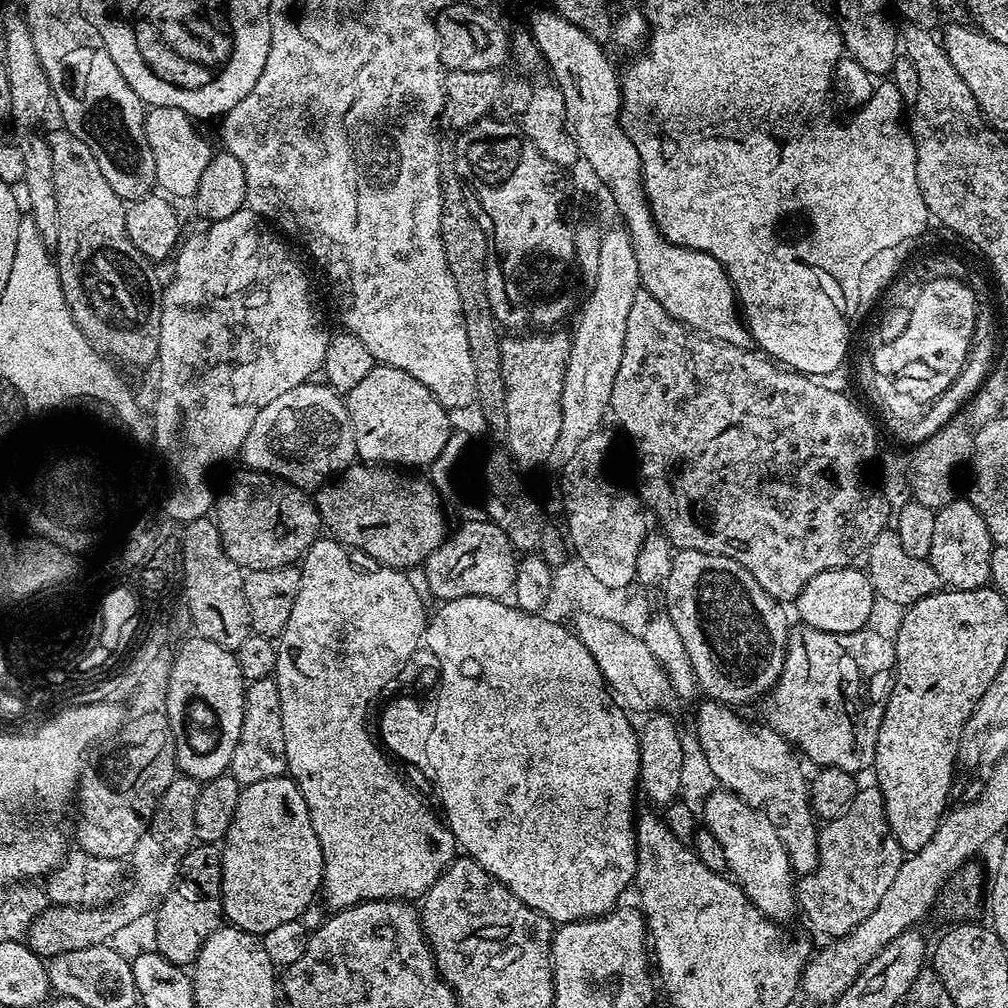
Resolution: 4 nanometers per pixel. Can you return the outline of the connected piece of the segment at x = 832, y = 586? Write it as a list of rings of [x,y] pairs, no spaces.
[[[839,568],[814,574],[802,586],[794,601],[801,625],[823,632],[859,632],[874,616],[874,593],[867,571],[858,568]]]

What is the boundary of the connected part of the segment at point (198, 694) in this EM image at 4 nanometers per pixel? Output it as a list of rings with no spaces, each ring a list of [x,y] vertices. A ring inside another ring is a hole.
[[[199,634],[193,637],[193,640],[186,641],[177,650],[176,657],[172,660],[172,669],[169,672],[167,669],[162,708],[173,730],[177,769],[185,776],[192,776],[203,782],[225,775],[231,769],[234,746],[238,746],[242,730],[246,681],[242,678],[242,670],[238,670],[235,655],[229,649],[218,646],[218,642],[210,642]]]

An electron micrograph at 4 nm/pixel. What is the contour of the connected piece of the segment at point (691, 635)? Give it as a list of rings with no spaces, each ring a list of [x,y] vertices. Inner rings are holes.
[[[679,549],[672,557],[672,565],[666,577],[668,589],[664,592],[664,600],[668,603],[666,614],[674,622],[674,626],[678,630],[678,634],[682,634],[682,642],[688,651],[688,657],[692,663],[692,669],[696,675],[696,682],[701,693],[705,697],[711,698],[717,702],[723,702],[729,706],[740,706],[736,704],[748,704],[751,700],[756,700],[760,695],[771,693],[776,687],[776,680],[782,674],[782,666],[784,665],[784,654],[788,647],[788,637],[790,635],[790,627],[788,628],[788,616],[784,613],[785,605],[779,600],[775,600],[770,594],[766,594],[766,590],[762,590],[762,586],[758,586],[758,582],[754,582],[752,575],[742,566],[738,566],[738,562],[734,562],[725,556],[715,556],[714,554],[706,554],[698,550]]]

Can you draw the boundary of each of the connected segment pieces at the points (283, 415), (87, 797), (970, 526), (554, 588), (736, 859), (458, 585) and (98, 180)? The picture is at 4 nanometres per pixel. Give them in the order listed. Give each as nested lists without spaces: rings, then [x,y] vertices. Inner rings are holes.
[[[309,382],[294,386],[294,390],[286,390],[279,398],[274,398],[258,418],[254,418],[254,426],[250,426],[250,434],[242,442],[238,453],[244,459],[243,467],[253,472],[270,472],[281,480],[289,480],[291,484],[323,486],[340,475],[345,468],[351,468],[357,459],[356,443],[352,433],[352,423],[341,393],[328,386],[327,383]]]
[[[90,768],[81,771],[78,788],[80,806],[87,813],[76,830],[77,847],[93,857],[127,859],[144,833],[136,832],[136,812],[132,812],[132,804],[128,804],[128,795],[111,785],[108,787]]]
[[[957,498],[939,509],[934,518],[934,539],[930,541],[928,563],[934,566],[941,581],[957,592],[985,587],[990,581],[990,554],[994,545],[982,514],[972,505],[971,499]]]
[[[568,560],[555,567],[547,600],[538,614],[546,619],[546,622],[561,624],[567,620],[566,618],[571,619],[577,612],[595,614],[607,621],[617,622],[628,631],[635,632],[643,631],[650,619],[646,600],[640,593],[632,593],[629,587],[610,588],[605,586],[594,574],[590,573],[584,563]]]
[[[717,787],[715,791],[704,800],[702,824],[722,846],[731,879],[739,884],[746,898],[750,898],[752,905],[762,910],[764,916],[777,922],[785,922],[792,915],[797,915],[792,864],[788,860],[783,842],[778,838],[776,827],[761,818],[755,808],[727,788]]]
[[[487,518],[463,521],[461,525],[425,560],[422,571],[429,590],[440,602],[470,596],[507,597],[513,591],[518,572],[518,550],[506,537],[506,532]]]
[[[67,130],[49,133],[47,140],[50,154],[53,155],[54,195],[58,206],[58,236],[54,247],[54,259],[60,269],[60,285],[64,291],[64,297],[71,310],[78,310],[78,280],[79,262],[88,256],[92,249],[101,245],[111,245],[116,248],[130,250],[132,243],[128,237],[126,228],[126,204],[114,189],[110,182],[106,182],[106,174],[102,174],[102,166],[98,166],[98,158],[94,158],[94,150],[80,136]]]

